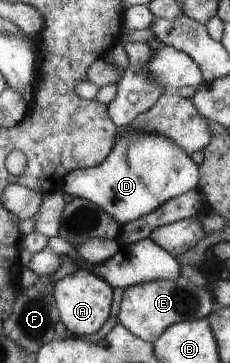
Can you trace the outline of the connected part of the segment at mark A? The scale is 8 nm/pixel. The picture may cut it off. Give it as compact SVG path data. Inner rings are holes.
M80 264L74 274L58 280L55 283L54 295L60 321L64 323L67 332L80 338L98 333L110 317L113 292L113 287L106 279L91 272L84 264Z

